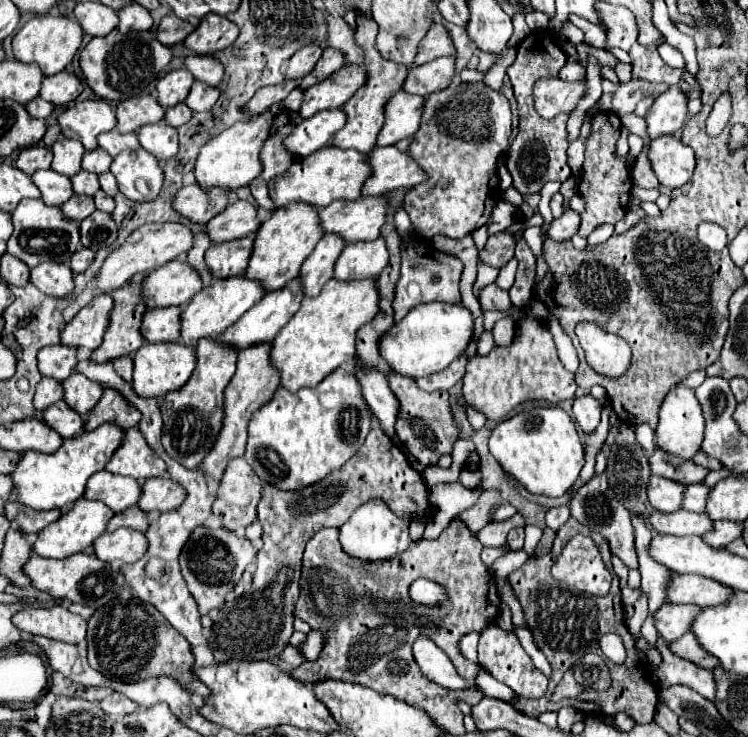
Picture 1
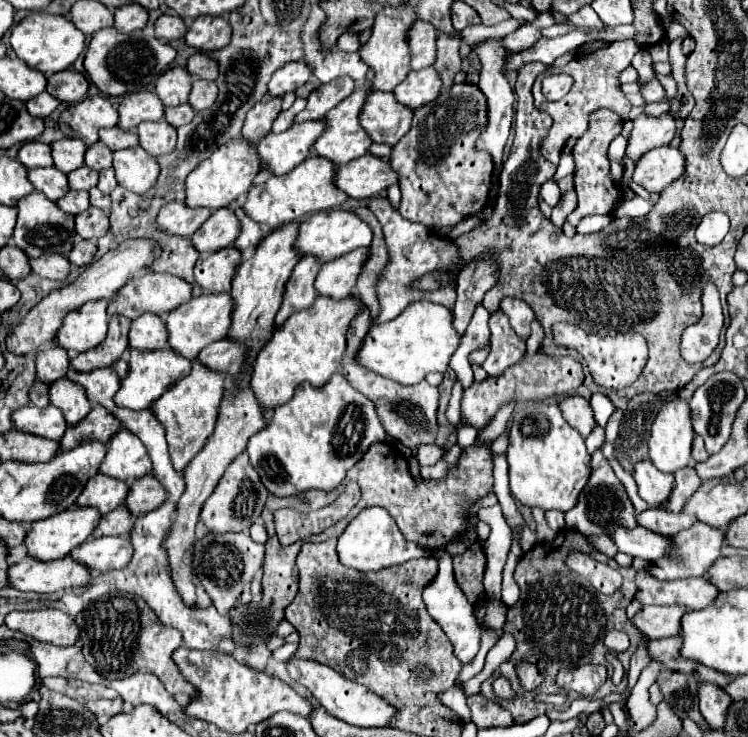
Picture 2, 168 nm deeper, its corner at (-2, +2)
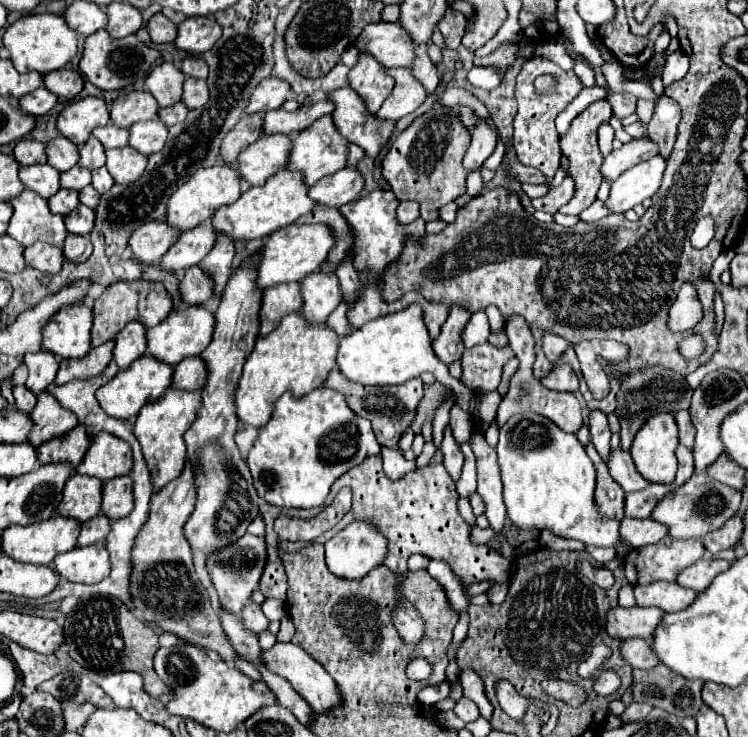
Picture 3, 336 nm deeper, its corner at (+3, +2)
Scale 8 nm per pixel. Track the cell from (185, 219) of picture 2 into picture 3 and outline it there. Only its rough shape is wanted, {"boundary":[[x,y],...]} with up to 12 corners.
{"boundary":[[151,219],[131,235],[129,249],[143,263],[157,263],[181,231]]}

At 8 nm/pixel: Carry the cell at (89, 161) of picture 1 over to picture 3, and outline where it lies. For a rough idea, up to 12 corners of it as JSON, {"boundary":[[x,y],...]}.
{"boundary":[[91,137],[79,151],[79,165],[99,169],[105,149]]}

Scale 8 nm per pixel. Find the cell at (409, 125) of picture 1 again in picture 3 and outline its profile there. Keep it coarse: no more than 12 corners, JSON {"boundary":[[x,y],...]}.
{"boundary":[[351,87],[329,93],[341,135],[377,159],[395,121],[369,113]]}

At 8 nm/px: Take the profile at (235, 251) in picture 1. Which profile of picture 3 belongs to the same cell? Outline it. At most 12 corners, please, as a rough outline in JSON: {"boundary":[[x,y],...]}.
{"boundary":[[199,265],[185,269],[181,299],[203,305],[211,299],[213,277]]}

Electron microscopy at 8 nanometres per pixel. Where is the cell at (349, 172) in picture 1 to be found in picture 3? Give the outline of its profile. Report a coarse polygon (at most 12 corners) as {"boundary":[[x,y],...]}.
{"boundary":[[283,169],[221,207],[213,227],[259,239],[317,203],[299,171]]}

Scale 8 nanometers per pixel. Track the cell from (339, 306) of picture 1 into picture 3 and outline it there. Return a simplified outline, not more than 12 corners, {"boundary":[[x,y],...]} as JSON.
{"boundary":[[301,311],[257,339],[235,393],[263,427],[285,391],[305,395],[335,367],[339,337]]}

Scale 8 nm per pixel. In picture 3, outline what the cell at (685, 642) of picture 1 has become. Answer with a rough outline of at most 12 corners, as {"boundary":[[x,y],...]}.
{"boundary":[[625,639],[623,659],[637,669],[661,663],[645,639]]}

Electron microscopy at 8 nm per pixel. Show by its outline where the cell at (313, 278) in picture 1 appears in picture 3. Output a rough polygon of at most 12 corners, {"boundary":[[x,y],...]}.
{"boundary":[[301,283],[263,291],[261,335],[301,309]]}

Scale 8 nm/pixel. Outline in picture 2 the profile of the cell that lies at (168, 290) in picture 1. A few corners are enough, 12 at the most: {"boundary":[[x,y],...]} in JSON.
{"boundary":[[148,271],[128,281],[108,317],[166,315],[188,303],[192,287]]}

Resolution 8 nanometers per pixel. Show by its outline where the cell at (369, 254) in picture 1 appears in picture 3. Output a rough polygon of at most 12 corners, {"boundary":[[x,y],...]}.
{"boundary":[[335,271],[301,281],[303,315],[327,321],[341,303]]}

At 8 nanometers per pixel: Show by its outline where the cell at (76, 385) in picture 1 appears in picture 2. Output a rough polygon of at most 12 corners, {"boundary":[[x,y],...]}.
{"boundary":[[58,379],[50,385],[50,405],[80,423],[92,409],[78,383]]}

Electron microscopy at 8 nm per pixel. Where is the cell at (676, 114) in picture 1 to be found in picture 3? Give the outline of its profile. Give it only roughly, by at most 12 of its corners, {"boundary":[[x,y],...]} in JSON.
{"boundary":[[647,135],[623,143],[601,165],[605,179],[657,155],[657,143]]}

